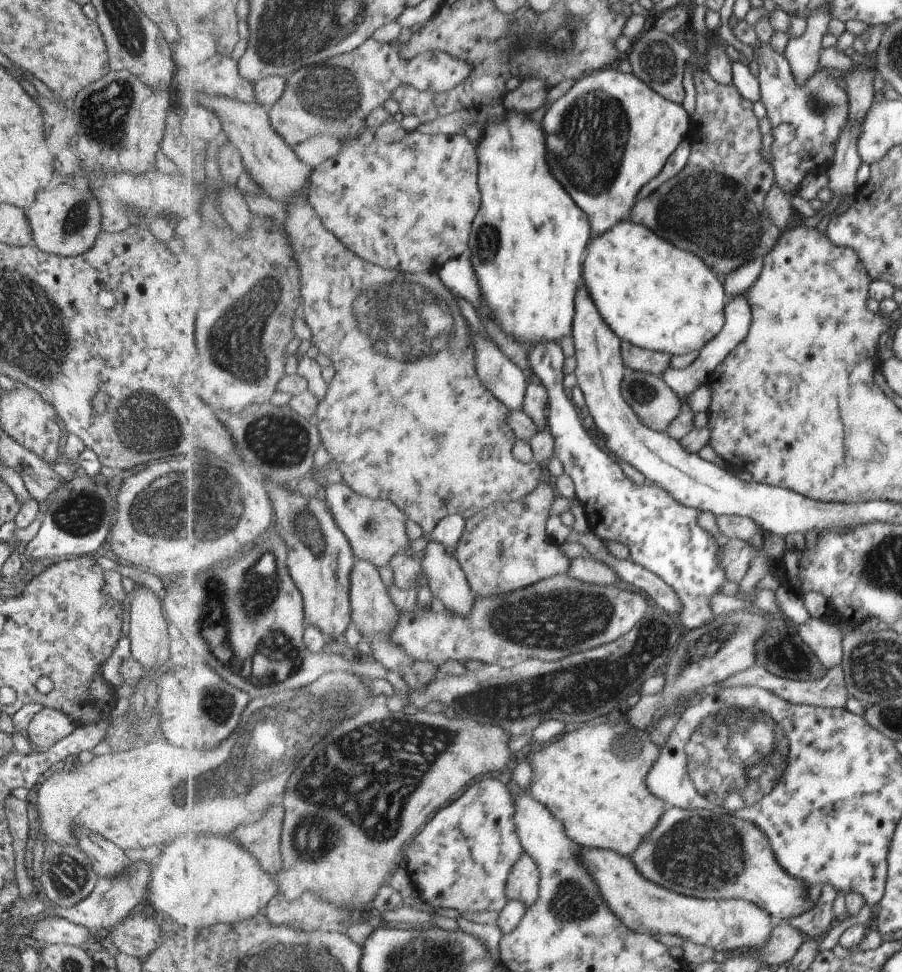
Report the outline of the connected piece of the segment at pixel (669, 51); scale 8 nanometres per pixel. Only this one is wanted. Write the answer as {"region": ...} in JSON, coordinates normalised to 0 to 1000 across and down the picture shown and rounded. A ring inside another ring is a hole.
{"region":[[[722,24],[708,39],[703,40],[701,50],[694,59],[701,66],[701,74],[713,84],[720,85],[720,88],[723,88],[724,93],[734,100],[749,106],[759,103],[757,78],[759,78],[762,66],[768,62],[768,49],[762,49],[757,42],[753,43],[748,37],[731,31],[725,24]]]}

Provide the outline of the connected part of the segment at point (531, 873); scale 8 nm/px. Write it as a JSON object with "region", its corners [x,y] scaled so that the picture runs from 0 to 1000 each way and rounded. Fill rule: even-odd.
{"region":[[[582,876],[569,892],[563,905],[561,917],[564,927],[580,927],[586,934],[595,926],[599,901],[595,887]]]}

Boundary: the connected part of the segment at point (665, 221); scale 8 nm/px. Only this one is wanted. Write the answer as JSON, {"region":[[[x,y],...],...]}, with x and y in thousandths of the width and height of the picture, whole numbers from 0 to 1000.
{"region":[[[780,69],[768,76],[767,82],[773,106],[762,140],[766,150],[764,164],[755,177],[733,189],[718,203],[708,205],[697,225],[714,230],[748,253],[771,260],[803,287],[820,274],[850,264],[865,247],[868,238],[856,227],[849,215],[850,198],[860,189],[860,176],[855,166],[848,165],[844,158],[848,154],[846,138],[841,122],[835,115],[835,105],[827,102],[814,85],[803,87],[795,84]]]}

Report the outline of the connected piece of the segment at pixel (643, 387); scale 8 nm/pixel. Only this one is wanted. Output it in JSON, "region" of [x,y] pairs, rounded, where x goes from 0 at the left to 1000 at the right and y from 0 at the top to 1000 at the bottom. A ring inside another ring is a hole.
{"region":[[[695,379],[690,404],[710,427],[710,431],[727,443],[739,443],[758,421],[753,409],[732,386]]]}

